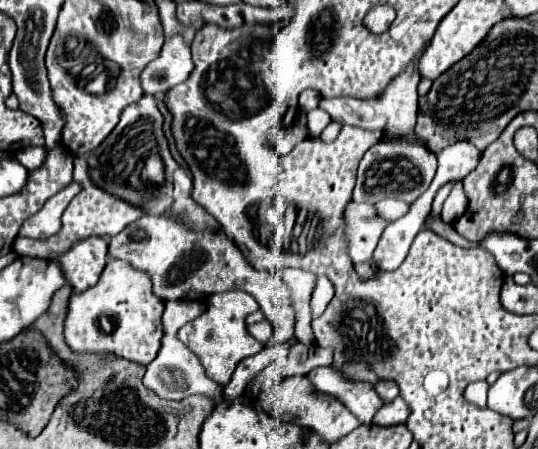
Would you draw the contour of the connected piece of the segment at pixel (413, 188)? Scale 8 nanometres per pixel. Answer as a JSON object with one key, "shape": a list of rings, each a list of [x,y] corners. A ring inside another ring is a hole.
{"shape":[[[419,56],[409,64],[409,68],[399,74],[387,90],[373,100],[355,100],[355,98],[335,98],[335,100],[321,100],[319,108],[325,110],[333,122],[339,124],[353,124],[367,130],[383,130],[381,144],[371,146],[371,150],[365,152],[357,184],[353,190],[355,202],[369,202],[375,204],[383,198],[397,198],[407,204],[415,202],[431,184],[435,170],[437,170],[437,156],[429,152],[425,146],[417,144],[413,140],[413,126],[417,118],[417,82],[419,82],[419,70],[417,70]]]}

